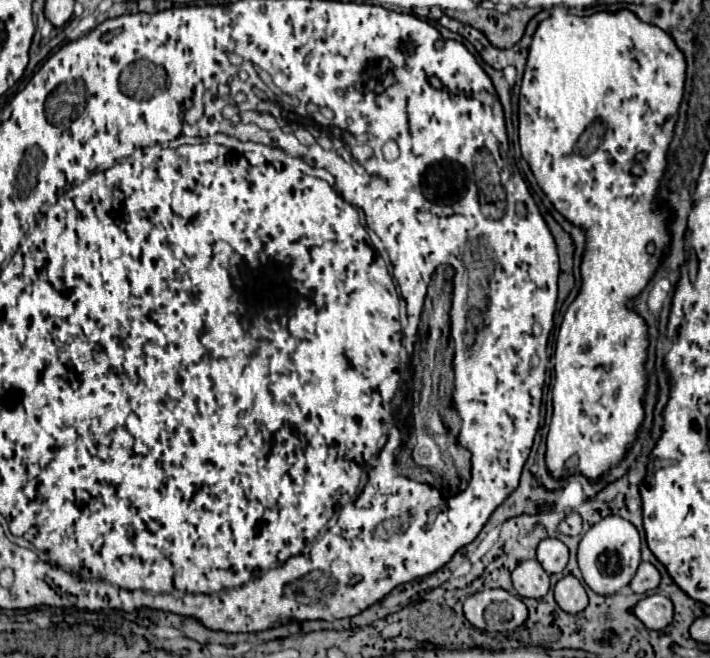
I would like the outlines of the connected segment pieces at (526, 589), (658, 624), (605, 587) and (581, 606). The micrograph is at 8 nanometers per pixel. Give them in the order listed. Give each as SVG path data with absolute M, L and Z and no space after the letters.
M523 560L513 570L513 586L519 596L541 598L549 590L549 574L537 560Z
M649 594L635 606L637 618L651 630L663 630L673 620L673 604L665 594Z
M607 516L595 526L579 542L579 568L585 584L597 594L615 594L629 584L639 562L641 562L641 538L637 528L621 516Z
M565 576L555 584L555 600L565 612L581 612L587 608L587 592L575 576Z

